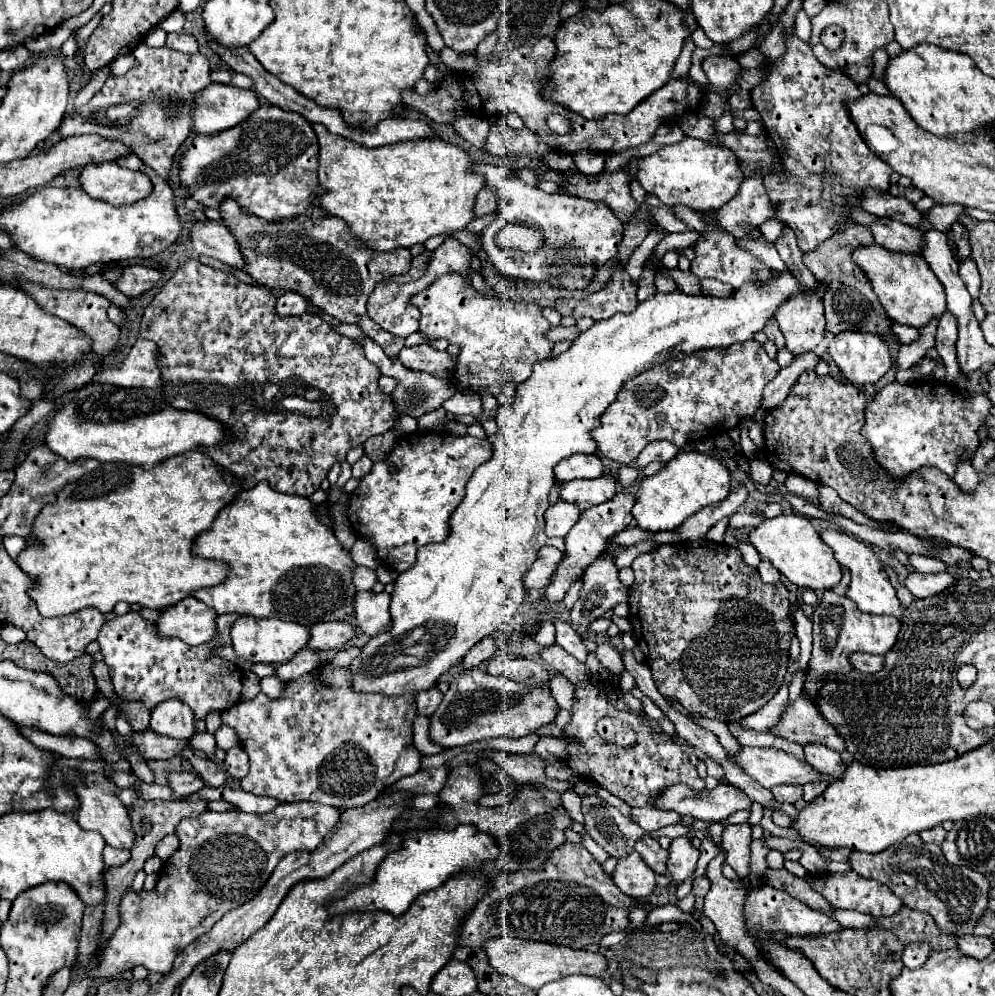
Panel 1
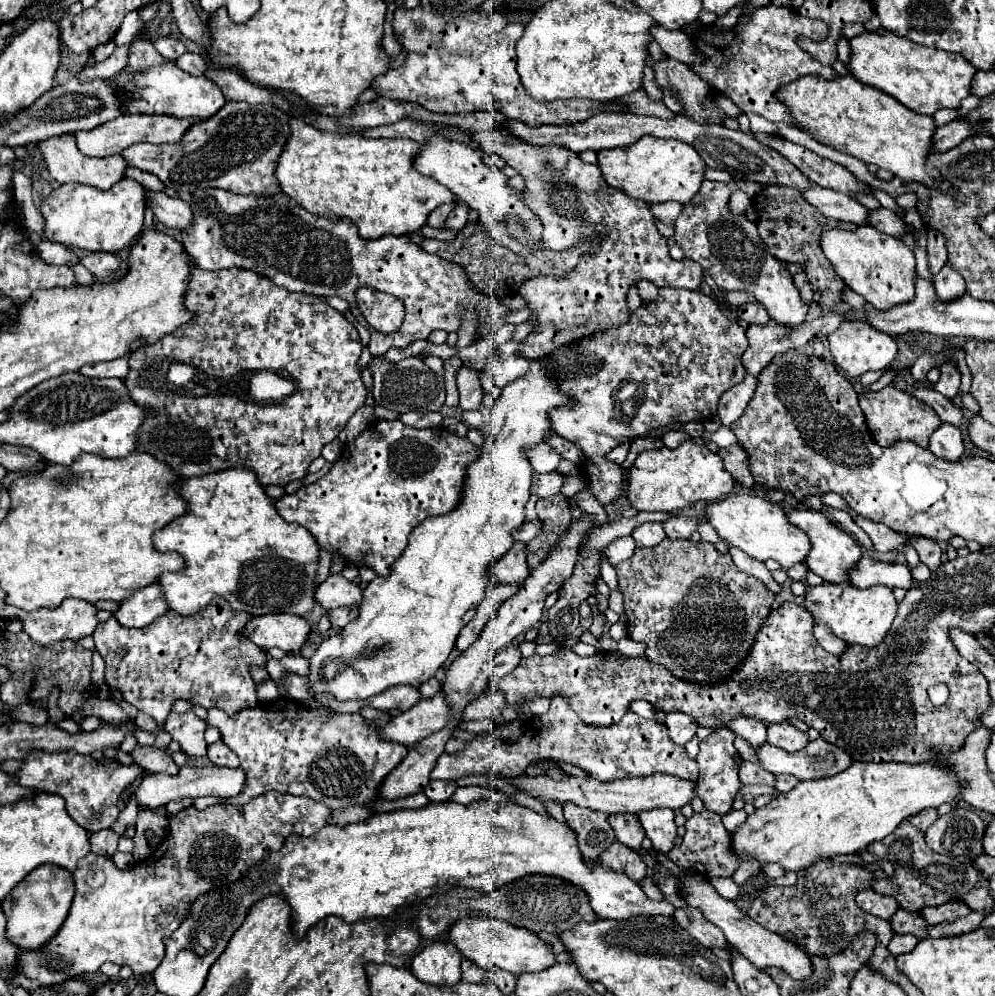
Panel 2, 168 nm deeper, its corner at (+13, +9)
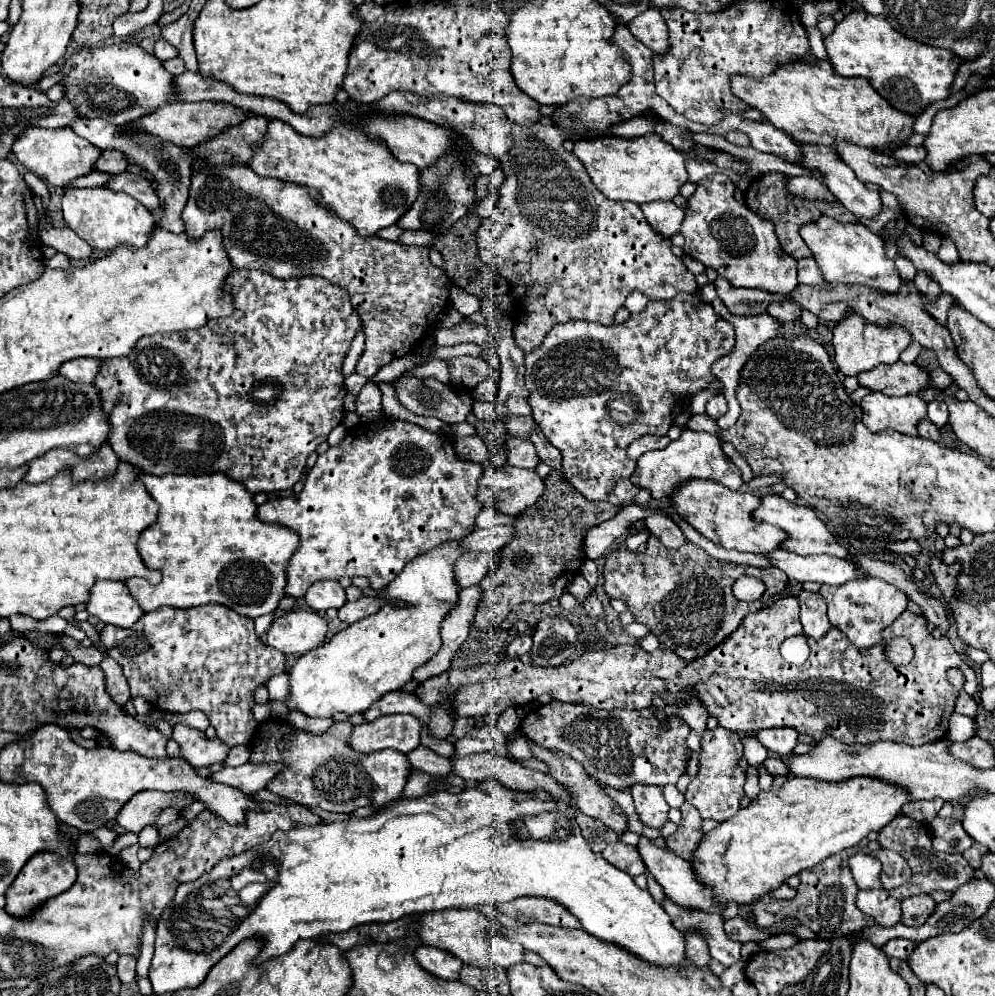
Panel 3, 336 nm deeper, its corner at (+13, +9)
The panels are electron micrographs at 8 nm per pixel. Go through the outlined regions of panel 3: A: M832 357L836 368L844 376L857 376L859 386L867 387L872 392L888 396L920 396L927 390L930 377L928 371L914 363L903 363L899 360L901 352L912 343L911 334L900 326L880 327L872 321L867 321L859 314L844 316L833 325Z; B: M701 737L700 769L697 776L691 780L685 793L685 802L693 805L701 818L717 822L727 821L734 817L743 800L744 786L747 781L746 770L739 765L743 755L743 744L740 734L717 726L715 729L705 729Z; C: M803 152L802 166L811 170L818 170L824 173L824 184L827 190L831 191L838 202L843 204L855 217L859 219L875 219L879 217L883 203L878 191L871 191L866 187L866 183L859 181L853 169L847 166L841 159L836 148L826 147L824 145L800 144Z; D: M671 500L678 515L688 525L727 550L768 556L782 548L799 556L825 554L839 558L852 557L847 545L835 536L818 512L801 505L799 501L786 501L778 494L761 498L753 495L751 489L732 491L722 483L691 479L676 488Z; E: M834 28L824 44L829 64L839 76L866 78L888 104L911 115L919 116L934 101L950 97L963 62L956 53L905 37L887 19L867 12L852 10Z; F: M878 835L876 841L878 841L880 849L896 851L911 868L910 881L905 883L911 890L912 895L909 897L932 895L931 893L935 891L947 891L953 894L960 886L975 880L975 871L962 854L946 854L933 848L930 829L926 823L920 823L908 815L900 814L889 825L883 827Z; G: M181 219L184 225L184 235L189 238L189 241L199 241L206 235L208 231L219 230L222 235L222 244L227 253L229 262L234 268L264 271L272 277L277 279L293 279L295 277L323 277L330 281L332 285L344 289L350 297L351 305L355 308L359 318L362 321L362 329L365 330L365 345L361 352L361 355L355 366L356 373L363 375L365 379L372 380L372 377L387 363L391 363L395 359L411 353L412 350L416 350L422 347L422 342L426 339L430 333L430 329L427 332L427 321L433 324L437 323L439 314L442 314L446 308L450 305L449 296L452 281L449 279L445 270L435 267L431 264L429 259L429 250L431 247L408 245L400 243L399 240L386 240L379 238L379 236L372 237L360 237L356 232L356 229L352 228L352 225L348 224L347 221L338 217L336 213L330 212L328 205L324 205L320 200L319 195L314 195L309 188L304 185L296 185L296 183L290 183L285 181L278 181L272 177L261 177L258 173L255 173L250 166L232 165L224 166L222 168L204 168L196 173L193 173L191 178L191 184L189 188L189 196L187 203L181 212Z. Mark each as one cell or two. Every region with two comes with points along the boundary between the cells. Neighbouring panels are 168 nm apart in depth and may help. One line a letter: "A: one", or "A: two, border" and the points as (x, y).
A: two, border (898, 360), (877, 364), (872, 368), (862, 371), (857, 376)
B: one
C: one
D: two, border (762, 498), (752, 516), (761, 522), (779, 526), (787, 534), (782, 547)
E: one
F: one
G: one

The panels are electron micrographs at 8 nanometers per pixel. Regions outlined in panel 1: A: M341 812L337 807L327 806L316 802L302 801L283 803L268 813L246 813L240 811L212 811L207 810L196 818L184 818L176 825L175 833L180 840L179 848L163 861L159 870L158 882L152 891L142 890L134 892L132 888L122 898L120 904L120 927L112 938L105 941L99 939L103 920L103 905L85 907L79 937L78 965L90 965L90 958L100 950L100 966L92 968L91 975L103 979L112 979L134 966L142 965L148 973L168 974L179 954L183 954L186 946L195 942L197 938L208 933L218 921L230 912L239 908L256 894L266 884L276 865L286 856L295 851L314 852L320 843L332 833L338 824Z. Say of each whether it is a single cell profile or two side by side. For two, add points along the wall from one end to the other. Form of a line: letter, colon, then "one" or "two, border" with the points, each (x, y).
A: one

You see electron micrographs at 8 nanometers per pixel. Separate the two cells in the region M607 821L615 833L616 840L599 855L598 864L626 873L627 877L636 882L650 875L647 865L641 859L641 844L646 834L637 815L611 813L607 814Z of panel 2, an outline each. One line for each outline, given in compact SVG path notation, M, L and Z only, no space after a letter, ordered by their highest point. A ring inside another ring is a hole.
M611 813L607 814L607 821L615 833L616 841L635 851L642 851L641 844L646 834L636 814Z
M615 840L606 851L599 855L597 862L607 868L626 873L627 877L639 882L650 875L641 855L643 855L641 851L630 849L627 845L622 845Z

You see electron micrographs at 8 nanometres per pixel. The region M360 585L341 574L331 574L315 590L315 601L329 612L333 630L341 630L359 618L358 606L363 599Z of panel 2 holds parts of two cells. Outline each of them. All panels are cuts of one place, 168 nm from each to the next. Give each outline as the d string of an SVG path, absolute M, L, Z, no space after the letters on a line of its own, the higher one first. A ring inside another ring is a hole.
M331 574L315 590L315 601L327 612L337 608L356 608L363 599L360 585L341 574Z
M337 608L329 612L330 623L333 630L341 630L359 618L359 609L356 608Z

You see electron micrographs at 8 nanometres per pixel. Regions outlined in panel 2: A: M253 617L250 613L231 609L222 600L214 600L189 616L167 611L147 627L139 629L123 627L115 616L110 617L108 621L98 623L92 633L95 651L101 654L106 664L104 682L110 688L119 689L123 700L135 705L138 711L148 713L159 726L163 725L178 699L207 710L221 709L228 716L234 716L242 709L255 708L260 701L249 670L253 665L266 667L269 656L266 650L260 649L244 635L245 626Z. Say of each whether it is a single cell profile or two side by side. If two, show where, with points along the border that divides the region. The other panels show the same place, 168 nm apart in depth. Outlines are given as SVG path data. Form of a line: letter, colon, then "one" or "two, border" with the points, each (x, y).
A: one

